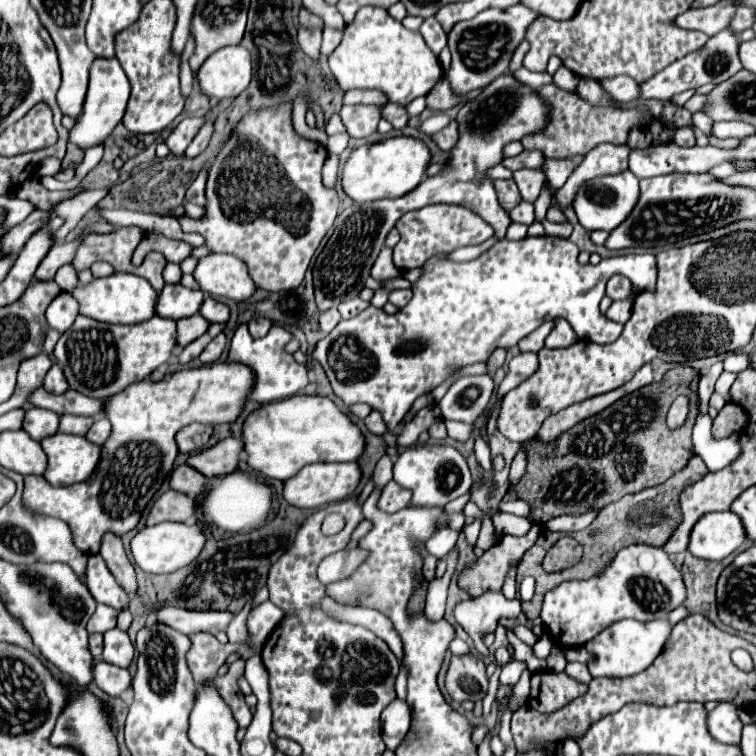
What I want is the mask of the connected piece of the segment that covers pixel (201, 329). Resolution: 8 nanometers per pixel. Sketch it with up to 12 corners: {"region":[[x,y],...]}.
{"region":[[200,314],[178,320],[178,344],[188,346],[208,330]]}

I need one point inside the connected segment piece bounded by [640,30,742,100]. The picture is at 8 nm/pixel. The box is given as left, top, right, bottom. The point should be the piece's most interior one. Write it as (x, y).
(717, 60)

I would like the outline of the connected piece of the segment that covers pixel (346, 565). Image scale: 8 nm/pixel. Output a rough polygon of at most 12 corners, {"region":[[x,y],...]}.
{"region":[[358,548],[326,556],[316,574],[322,584],[350,576],[366,558]]}

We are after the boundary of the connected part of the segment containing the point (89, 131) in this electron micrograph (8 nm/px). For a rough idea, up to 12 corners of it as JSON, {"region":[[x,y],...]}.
{"region":[[96,58],[82,114],[80,150],[102,144],[122,120],[128,82],[120,62]]}

